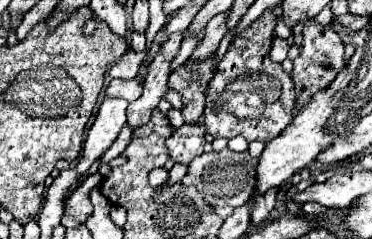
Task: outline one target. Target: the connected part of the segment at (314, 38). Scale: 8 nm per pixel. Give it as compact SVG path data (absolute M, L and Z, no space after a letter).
M307 21L303 27L303 43L301 43L301 53L295 59L295 69L293 69L293 83L297 91L297 107L303 107L313 93L323 89L323 85L329 85L335 79L335 73L345 67L343 59L343 43L339 35L331 29L331 25L319 25L315 21Z

